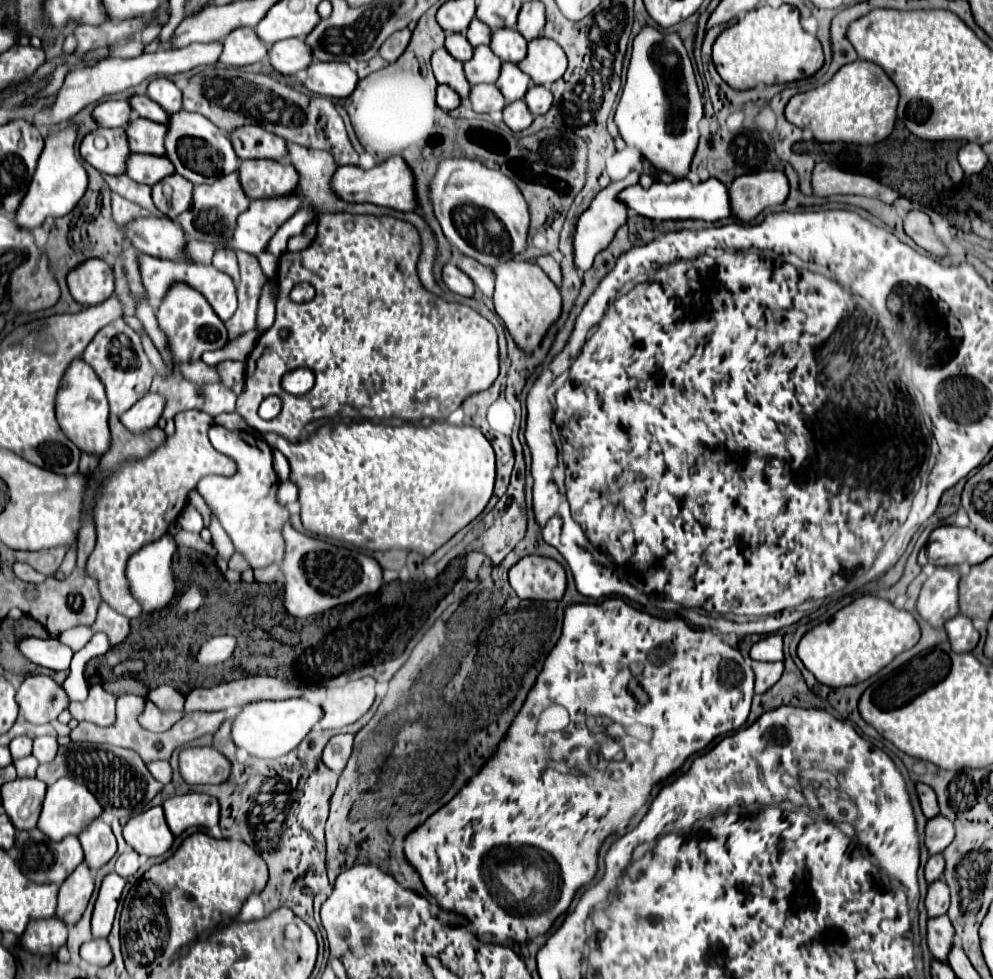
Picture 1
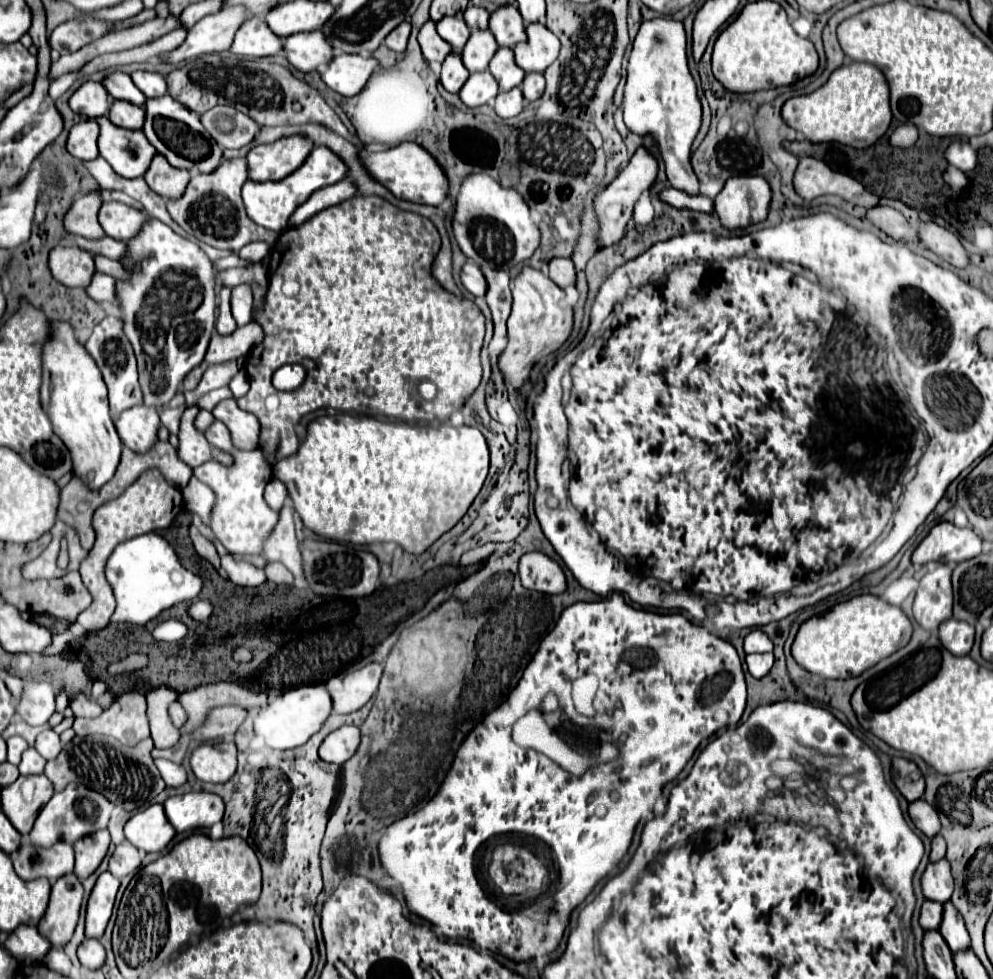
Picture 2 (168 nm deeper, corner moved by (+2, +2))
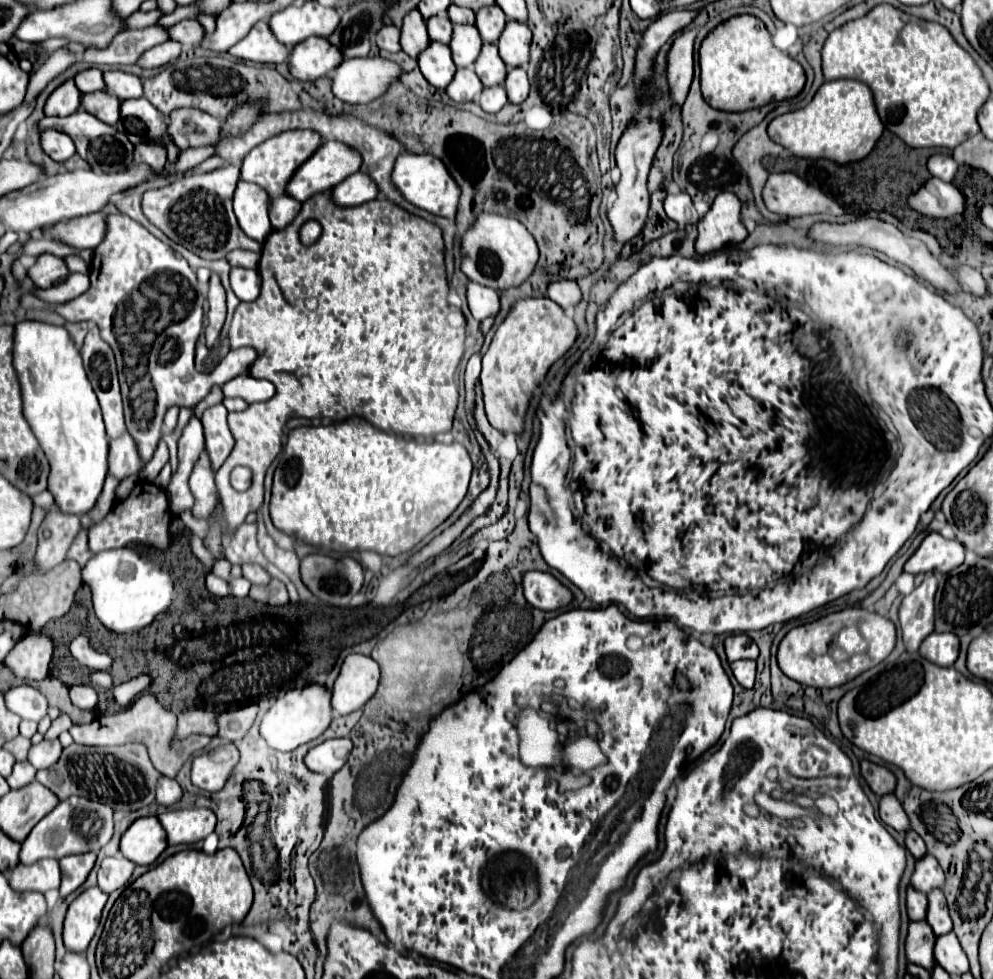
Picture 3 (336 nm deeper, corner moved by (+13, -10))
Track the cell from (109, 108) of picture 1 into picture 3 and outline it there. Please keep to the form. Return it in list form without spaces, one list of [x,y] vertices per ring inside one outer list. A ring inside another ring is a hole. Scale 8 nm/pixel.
[[[65,80],[47,98],[47,102],[45,102],[45,114],[47,116],[69,116],[79,106],[81,106],[81,92],[73,84],[73,80]]]

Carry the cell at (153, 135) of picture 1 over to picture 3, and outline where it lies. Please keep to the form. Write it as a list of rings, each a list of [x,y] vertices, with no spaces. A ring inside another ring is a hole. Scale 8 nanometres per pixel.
[[[91,92],[91,96],[83,94],[81,108],[107,124],[115,124],[119,120],[119,100],[115,100],[109,92]]]

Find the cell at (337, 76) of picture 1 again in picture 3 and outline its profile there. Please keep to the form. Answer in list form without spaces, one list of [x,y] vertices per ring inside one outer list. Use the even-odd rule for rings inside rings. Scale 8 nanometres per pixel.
[[[367,56],[367,58],[351,58],[343,60],[333,74],[333,92],[337,98],[351,102],[351,104],[369,104],[377,98],[381,98],[391,84],[399,82],[403,74],[403,68],[397,62],[391,62],[381,56]]]

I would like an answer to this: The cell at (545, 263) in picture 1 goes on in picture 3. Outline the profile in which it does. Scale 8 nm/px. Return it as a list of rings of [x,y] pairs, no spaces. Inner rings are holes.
[[[561,280],[561,282],[553,282],[549,286],[549,294],[547,294],[553,302],[557,302],[561,308],[575,308],[581,302],[581,290],[577,282],[571,280]]]

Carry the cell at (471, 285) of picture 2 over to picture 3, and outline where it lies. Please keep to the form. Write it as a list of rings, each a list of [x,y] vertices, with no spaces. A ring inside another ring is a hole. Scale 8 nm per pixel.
[[[469,282],[467,302],[469,302],[471,314],[477,322],[481,322],[489,316],[495,316],[499,312],[499,294],[487,286],[477,284],[477,282]]]

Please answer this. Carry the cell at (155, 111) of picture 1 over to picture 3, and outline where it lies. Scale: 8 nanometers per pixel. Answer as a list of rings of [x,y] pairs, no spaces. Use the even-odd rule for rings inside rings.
[[[89,68],[89,70],[77,72],[77,76],[75,76],[75,86],[79,88],[79,92],[95,92],[95,90],[105,90],[101,70],[97,70],[97,68]]]

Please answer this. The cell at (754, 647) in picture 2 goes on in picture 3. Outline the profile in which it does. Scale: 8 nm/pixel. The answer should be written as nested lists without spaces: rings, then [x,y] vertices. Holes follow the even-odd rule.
[[[733,634],[725,638],[725,654],[729,662],[755,660],[759,656],[759,648],[747,634]]]

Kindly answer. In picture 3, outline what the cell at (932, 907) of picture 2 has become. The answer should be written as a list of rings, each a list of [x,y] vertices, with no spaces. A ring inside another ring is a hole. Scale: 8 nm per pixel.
[[[911,884],[907,886],[907,914],[911,920],[925,920],[927,914],[927,896],[911,888]]]

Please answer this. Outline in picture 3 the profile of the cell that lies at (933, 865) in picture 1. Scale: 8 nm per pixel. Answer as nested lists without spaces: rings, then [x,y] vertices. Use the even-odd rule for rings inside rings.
[[[915,830],[905,832],[905,846],[913,854],[913,858],[923,858],[925,852],[927,852],[927,848],[923,844],[923,838]]]

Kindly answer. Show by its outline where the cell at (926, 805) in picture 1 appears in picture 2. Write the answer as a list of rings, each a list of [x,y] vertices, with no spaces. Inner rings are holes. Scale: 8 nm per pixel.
[[[894,758],[892,760],[892,780],[908,802],[916,802],[924,796],[926,782],[924,782],[920,768],[914,762],[904,760],[904,758]]]

